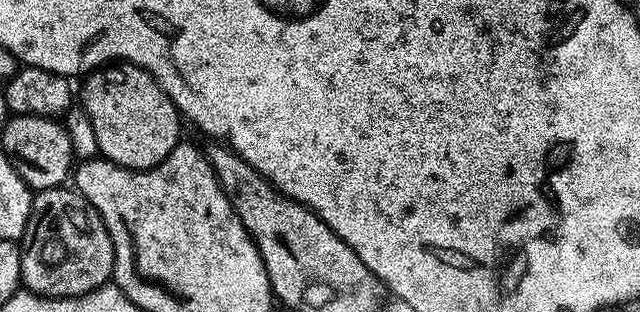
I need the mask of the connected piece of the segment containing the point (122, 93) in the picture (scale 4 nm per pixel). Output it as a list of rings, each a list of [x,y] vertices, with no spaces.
[[[116,61],[91,72],[84,81],[84,92],[79,92],[78,99],[84,102],[82,109],[94,125],[98,152],[103,158],[132,171],[148,171],[181,142],[182,116],[150,73],[132,63]]]

